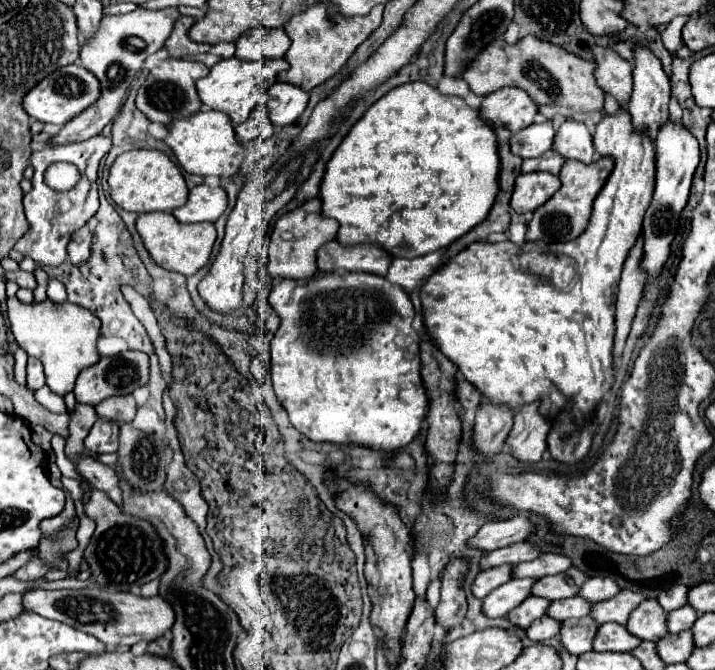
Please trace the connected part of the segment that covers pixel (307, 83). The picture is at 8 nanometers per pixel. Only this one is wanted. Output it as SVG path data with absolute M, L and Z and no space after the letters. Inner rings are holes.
M320 1L308 11L294 15L284 27L284 31L292 41L290 49L284 55L290 69L282 71L278 75L278 81L286 81L290 85L298 85L304 91L312 91L314 87L322 85L326 79L334 77L342 69L342 65L350 59L350 55L358 49L358 45L364 43L370 37L370 33L374 33L380 27L382 11L384 5L376 5L372 13L366 17L340 17L340 15L328 15L326 5Z

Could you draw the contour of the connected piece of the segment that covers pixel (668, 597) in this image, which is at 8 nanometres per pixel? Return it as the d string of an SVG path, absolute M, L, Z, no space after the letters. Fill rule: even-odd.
M674 585L666 591L662 591L658 595L658 603L662 605L664 611L674 611L674 609L686 605L688 603L688 587L686 585Z

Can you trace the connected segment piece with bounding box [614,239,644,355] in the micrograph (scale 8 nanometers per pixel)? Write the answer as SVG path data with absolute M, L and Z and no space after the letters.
M642 239L636 241L632 247L620 279L620 291L616 301L616 339L614 339L614 355L620 355L626 343L626 337L630 333L630 325L638 307L638 301L642 297L644 289L644 271L638 267L642 257Z

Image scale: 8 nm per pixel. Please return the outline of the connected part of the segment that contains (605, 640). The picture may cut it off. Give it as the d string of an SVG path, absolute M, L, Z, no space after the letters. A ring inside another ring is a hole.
M616 623L600 625L598 635L594 639L594 649L598 652L631 652L636 649L636 645L640 645L640 639L628 633L626 627Z

